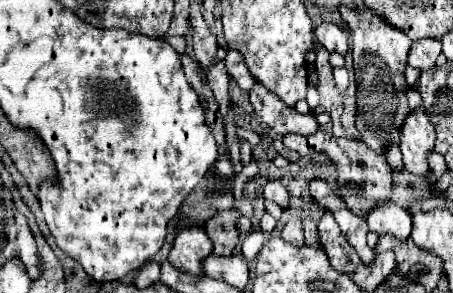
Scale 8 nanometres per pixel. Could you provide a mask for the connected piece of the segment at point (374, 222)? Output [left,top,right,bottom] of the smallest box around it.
[368,204,412,242]

